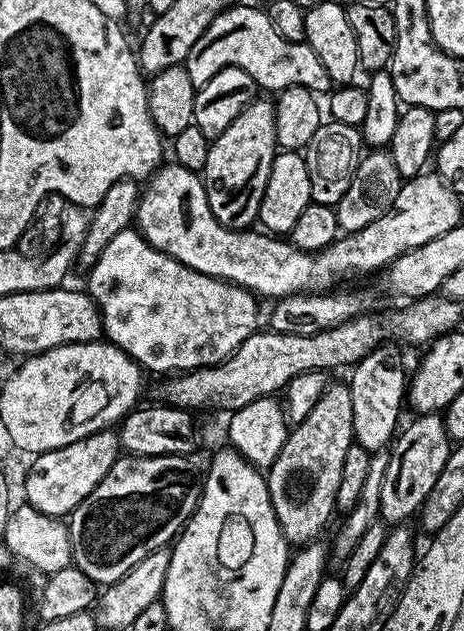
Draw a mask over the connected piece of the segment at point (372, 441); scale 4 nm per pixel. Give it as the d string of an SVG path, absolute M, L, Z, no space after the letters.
M382 343L376 349L370 351L366 357L352 366L353 373L347 378L347 384L351 391L351 419L353 420L353 439L356 444L363 446L370 453L380 453L394 440L401 421L401 404L407 401L407 373L405 377L405 365L401 362L401 353L389 343Z

